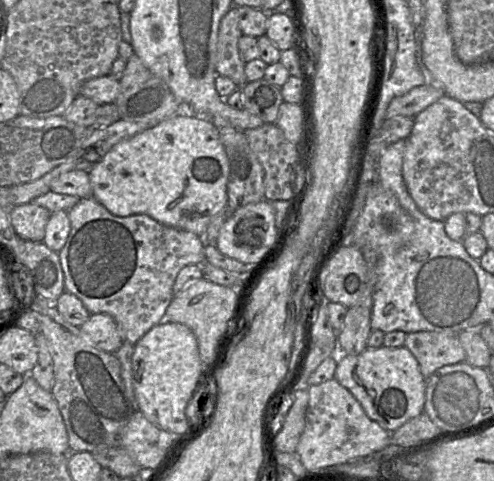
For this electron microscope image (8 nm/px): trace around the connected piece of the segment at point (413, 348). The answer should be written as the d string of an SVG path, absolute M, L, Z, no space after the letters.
M420 331L406 334L406 347L418 361L420 372L429 378L437 369L466 361L457 332Z

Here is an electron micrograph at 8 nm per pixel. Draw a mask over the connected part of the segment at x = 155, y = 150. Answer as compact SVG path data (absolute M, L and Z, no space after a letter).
M175 114L155 126L147 128L131 138L115 144L105 156L88 173L92 187L92 197L102 204L110 213L119 217L127 217L135 214L144 214L161 224L186 231L198 236L204 235L212 217L216 215L227 204L227 182L229 177L229 162L224 146L219 138L215 126L201 117Z

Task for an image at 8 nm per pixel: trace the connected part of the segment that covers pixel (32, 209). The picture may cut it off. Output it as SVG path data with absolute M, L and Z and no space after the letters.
M32 202L9 209L10 219L17 235L32 242L43 242L51 212Z

